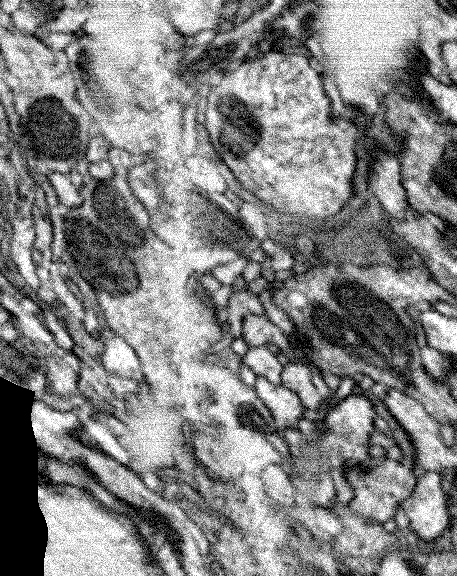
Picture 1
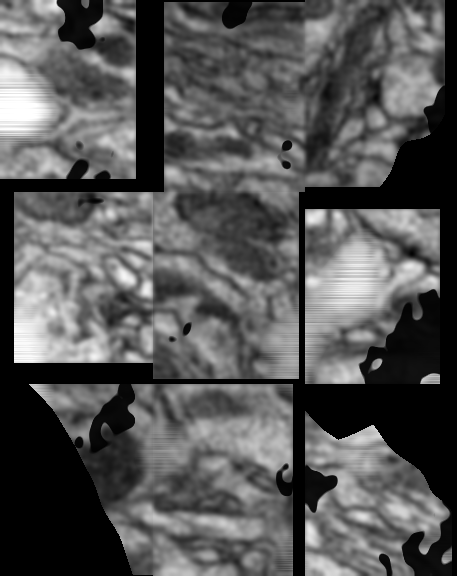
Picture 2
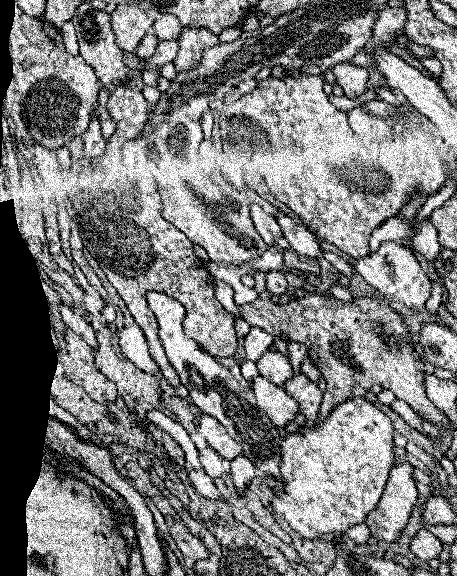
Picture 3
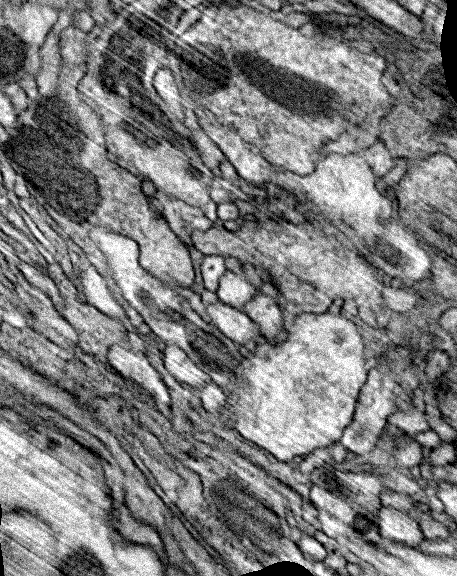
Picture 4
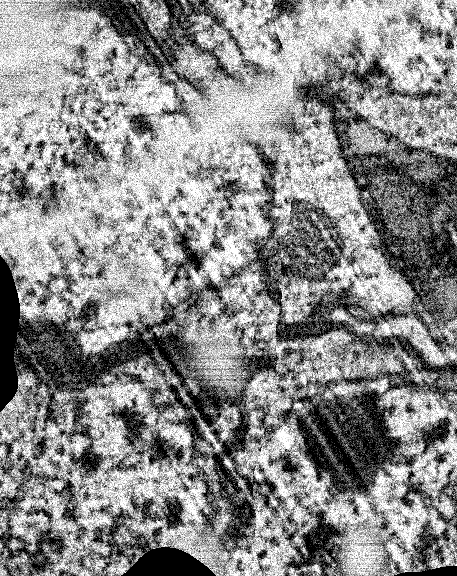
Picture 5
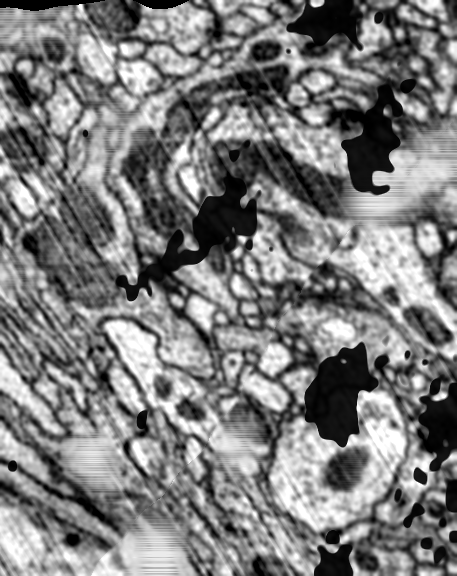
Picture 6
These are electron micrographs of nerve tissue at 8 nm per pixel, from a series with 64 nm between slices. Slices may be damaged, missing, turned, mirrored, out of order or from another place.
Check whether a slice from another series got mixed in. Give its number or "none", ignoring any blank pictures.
5

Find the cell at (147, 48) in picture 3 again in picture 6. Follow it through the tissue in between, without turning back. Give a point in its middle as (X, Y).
(128, 104)

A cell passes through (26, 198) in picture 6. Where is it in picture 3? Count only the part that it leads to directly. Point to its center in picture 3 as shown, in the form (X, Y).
(46, 162)

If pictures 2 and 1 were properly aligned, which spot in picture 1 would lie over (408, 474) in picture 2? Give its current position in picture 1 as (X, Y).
(4, 354)

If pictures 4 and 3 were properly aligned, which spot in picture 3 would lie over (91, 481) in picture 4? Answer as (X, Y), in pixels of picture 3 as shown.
(111, 537)

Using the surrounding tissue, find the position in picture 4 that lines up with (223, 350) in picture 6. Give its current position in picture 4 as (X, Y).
(202, 254)

